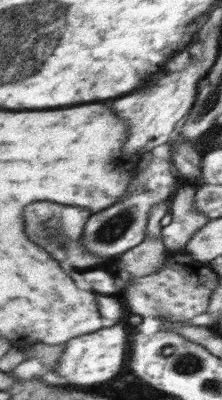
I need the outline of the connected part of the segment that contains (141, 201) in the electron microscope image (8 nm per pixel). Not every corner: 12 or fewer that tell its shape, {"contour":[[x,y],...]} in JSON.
{"contour":[[170,143],[150,151],[130,194],[87,221],[88,253],[115,260],[147,237],[178,179]]}

